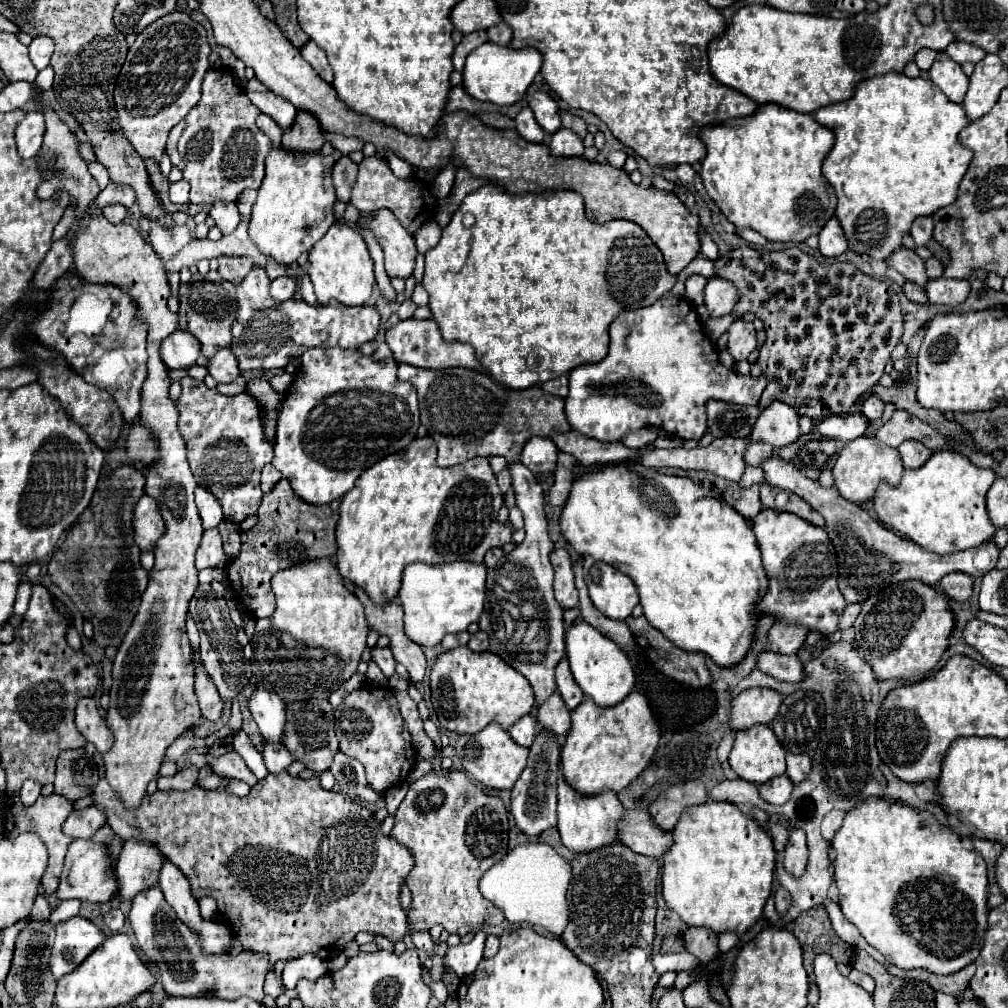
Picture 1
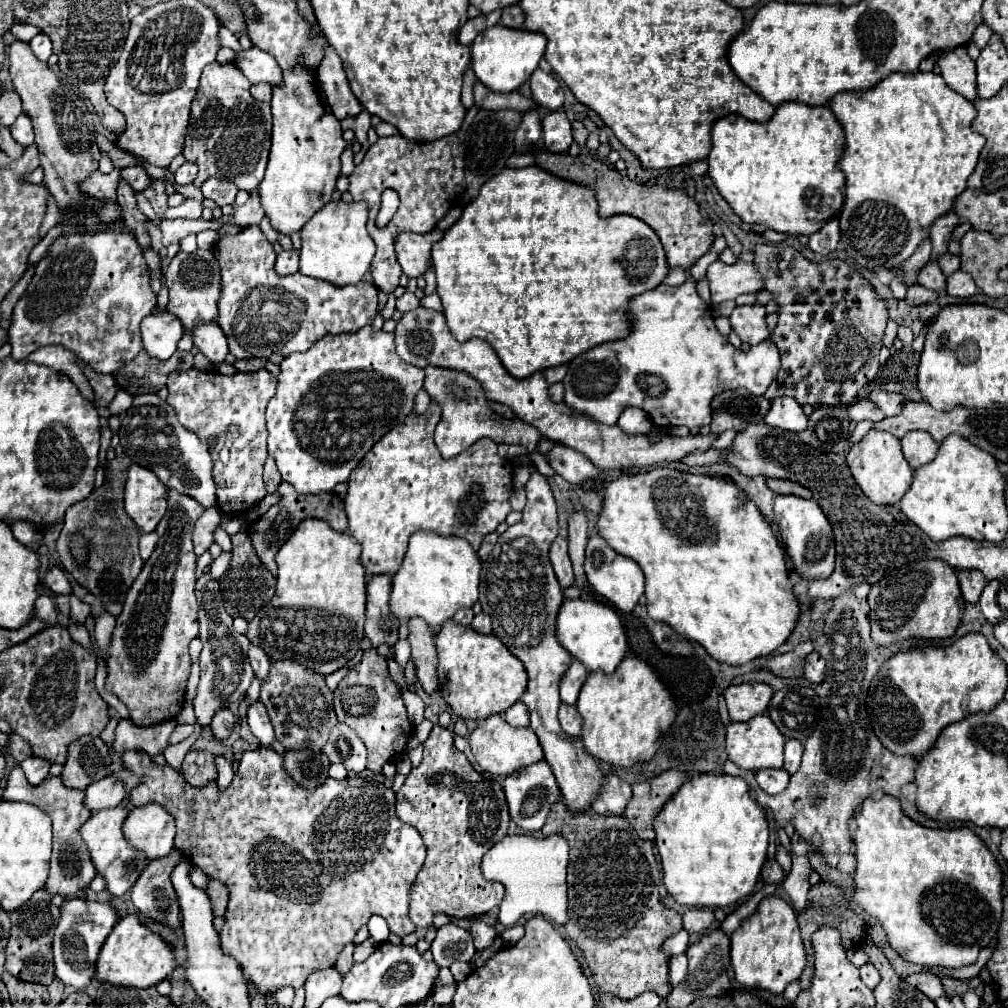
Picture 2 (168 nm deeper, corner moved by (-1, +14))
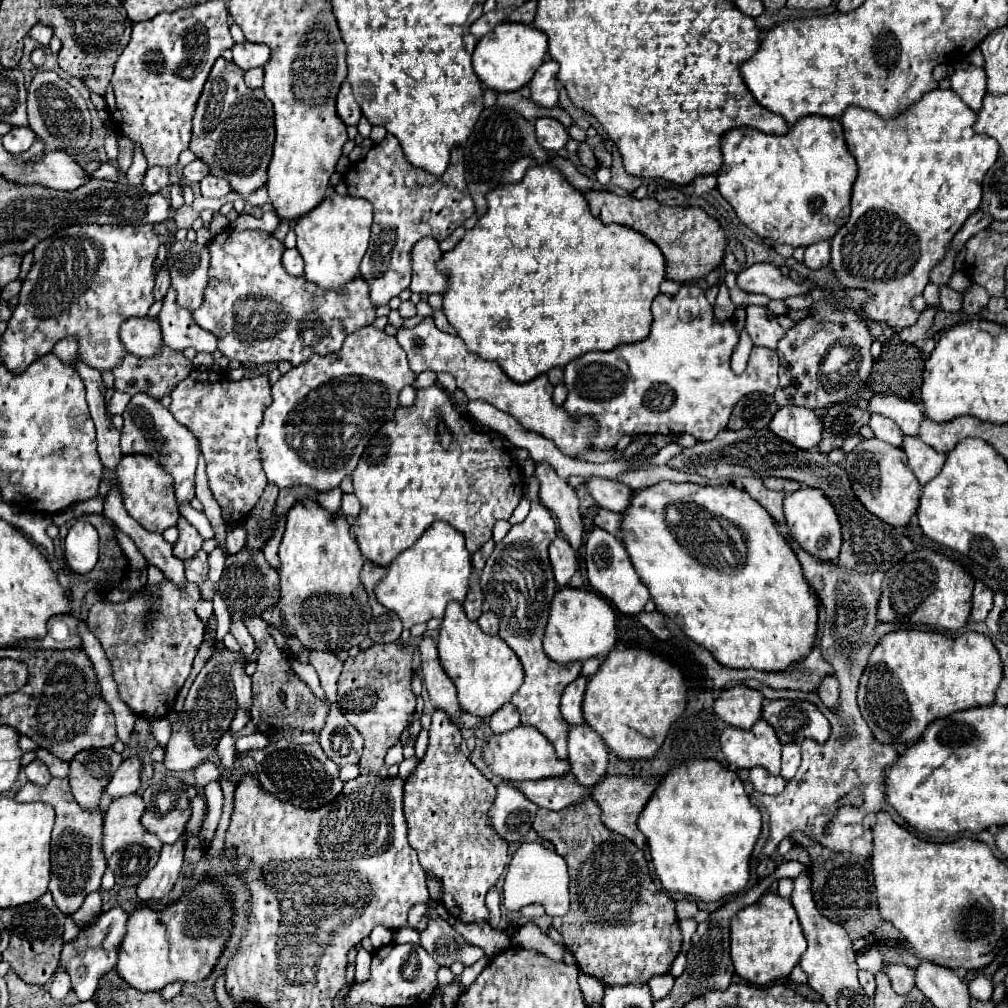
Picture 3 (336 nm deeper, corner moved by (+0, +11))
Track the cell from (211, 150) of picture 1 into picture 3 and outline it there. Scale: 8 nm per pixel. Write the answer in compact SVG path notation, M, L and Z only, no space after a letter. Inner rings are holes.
M218 57L204 91L198 99L192 119L190 151L196 159L210 165L210 175L226 179L240 195L248 195L266 183L266 169L272 157L274 145L274 113L272 103L262 89L248 89L244 83L244 71Z

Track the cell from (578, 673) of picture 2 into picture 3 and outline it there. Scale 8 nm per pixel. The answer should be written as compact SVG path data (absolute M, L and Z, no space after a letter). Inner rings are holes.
M580 675L562 693L560 709L562 709L562 717L568 723L584 723L584 719L582 719L582 695L584 695L586 683L588 683L588 677Z

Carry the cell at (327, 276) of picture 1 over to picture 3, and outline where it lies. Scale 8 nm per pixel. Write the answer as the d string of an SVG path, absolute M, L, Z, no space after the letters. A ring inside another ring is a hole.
M338 195L326 197L316 209L306 213L304 217L294 221L294 231L300 251L304 259L304 277L316 283L322 289L342 289L354 277L358 277L358 269L362 257L368 249L372 225L372 205L366 199Z

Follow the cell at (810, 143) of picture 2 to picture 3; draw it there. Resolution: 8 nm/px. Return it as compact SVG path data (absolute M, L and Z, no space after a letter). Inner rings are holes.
M808 115L796 121L784 135L770 135L750 127L730 129L722 137L722 159L724 163L718 171L720 195L732 205L742 223L764 239L792 247L808 247L816 241L832 239L836 229L842 227L850 215L850 195L858 167L846 149L840 119Z

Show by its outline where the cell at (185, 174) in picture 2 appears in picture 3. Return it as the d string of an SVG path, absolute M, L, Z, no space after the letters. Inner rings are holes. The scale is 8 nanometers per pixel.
M196 159L196 161L192 161L190 165L184 167L184 171L182 171L182 181L186 181L186 183L198 183L198 181L202 181L206 175L208 175L208 165Z

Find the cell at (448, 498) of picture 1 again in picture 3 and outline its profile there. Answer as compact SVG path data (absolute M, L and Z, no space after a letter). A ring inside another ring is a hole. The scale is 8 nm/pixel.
M440 385L418 389L416 403L412 407L400 407L394 415L394 421L386 423L374 435L374 439L366 447L366 453L362 453L362 461L352 475L352 483L354 495L362 503L362 511L356 517L352 531L362 555L380 567L388 567L402 551L412 547L434 521L446 521L454 529L464 533L466 549L470 553L476 553L492 537L494 523L498 519L510 519L524 491L524 477L516 459L504 449L496 447L488 433L474 431L470 421L458 415L452 405L450 393ZM440 421L444 421L456 437L456 441L448 449L444 449L436 439Z

